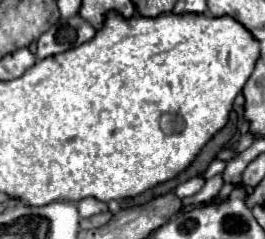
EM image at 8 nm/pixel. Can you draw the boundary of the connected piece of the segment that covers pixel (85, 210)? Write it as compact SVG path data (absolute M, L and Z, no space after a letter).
M93 197L81 199L81 201L77 203L77 208L79 215L83 217L83 219L87 219L87 217L93 217L93 215L97 215L97 213L103 213L103 211L107 211L107 205L105 205L103 201L97 201L97 199L93 199Z

